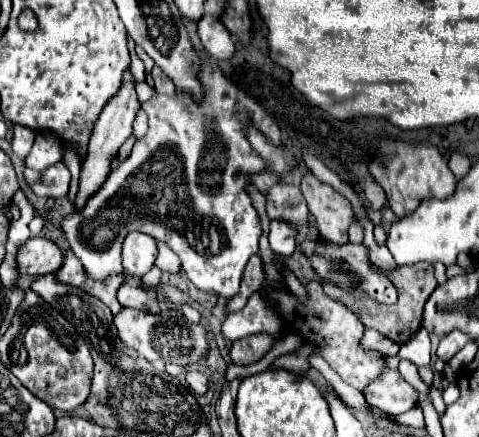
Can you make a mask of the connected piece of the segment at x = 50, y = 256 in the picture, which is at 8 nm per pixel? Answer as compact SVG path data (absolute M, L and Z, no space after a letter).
M31 237L17 251L17 273L19 275L47 275L61 267L61 249L43 237Z

